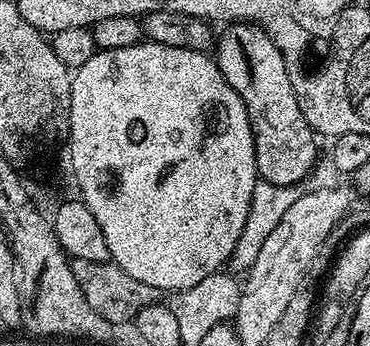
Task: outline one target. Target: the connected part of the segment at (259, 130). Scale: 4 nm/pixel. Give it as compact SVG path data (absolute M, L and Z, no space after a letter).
M230 23L216 37L216 60L224 79L236 95L244 103L248 111L248 119L254 136L256 151L256 167L259 178L277 185L301 186L301 181L314 169L318 161L318 141L314 128L304 119L304 111L300 111L300 103L296 103L296 91L292 91L292 79L288 79L288 71L284 67L284 55L276 47L263 29L253 23Z

